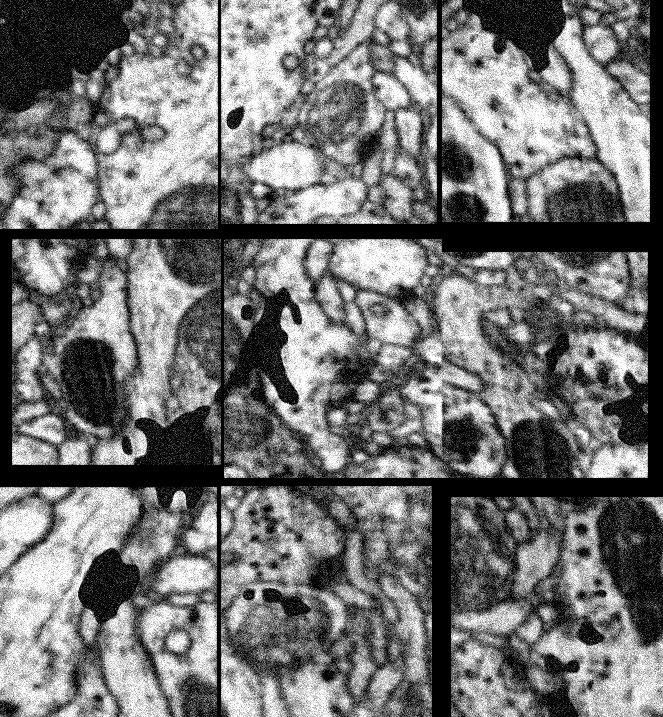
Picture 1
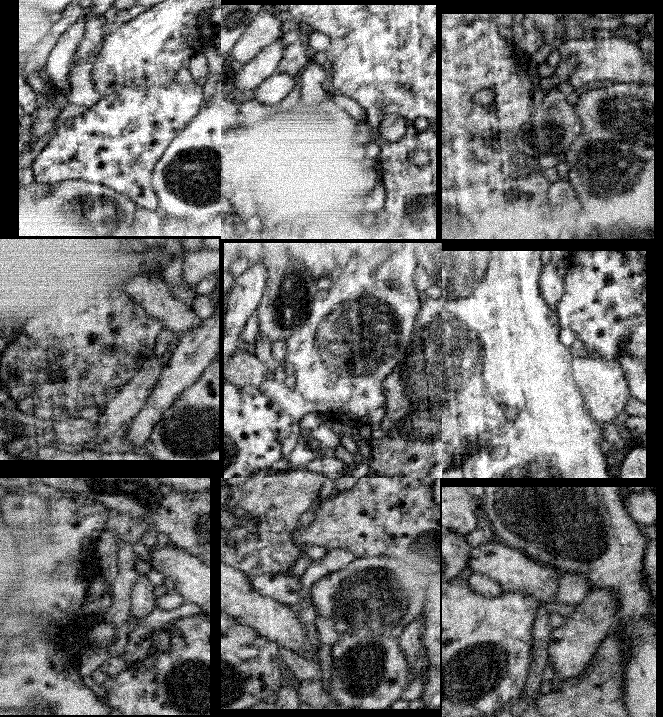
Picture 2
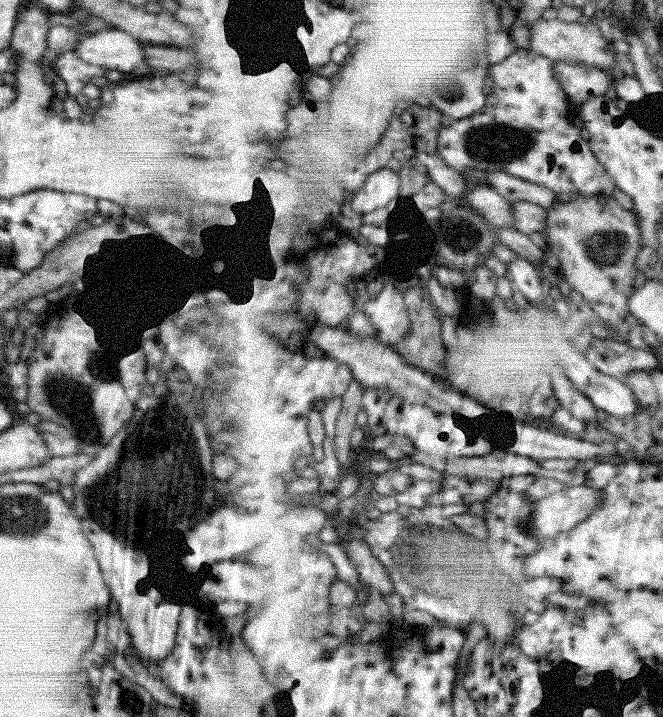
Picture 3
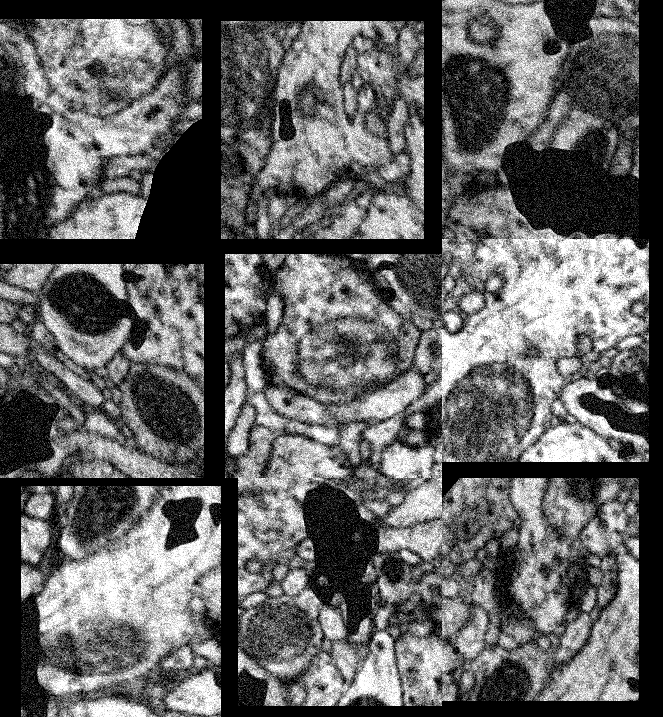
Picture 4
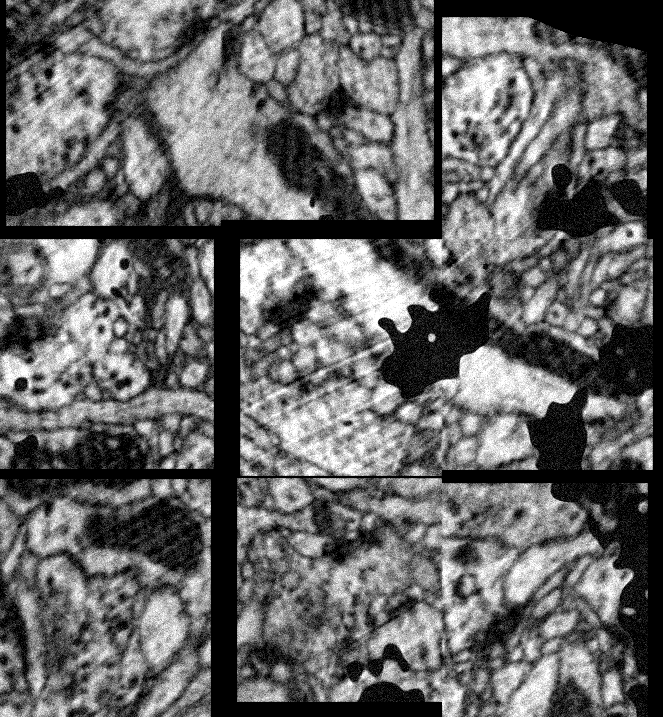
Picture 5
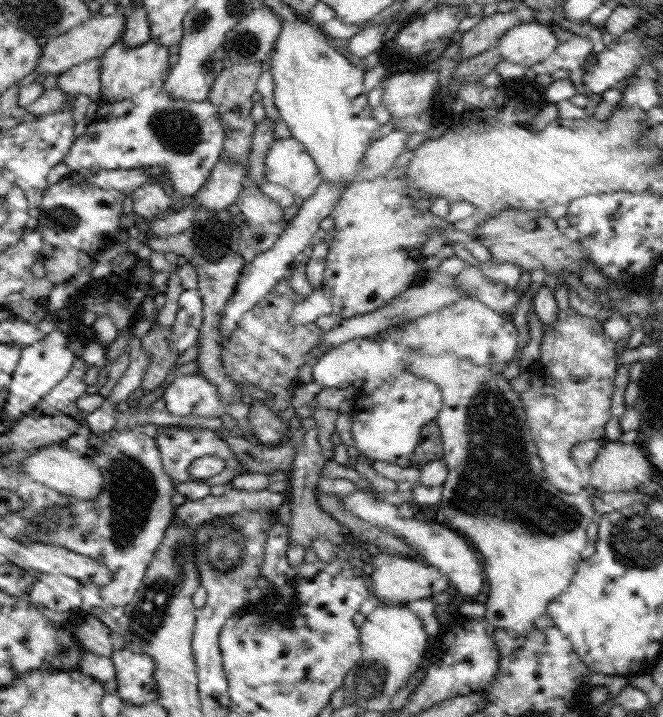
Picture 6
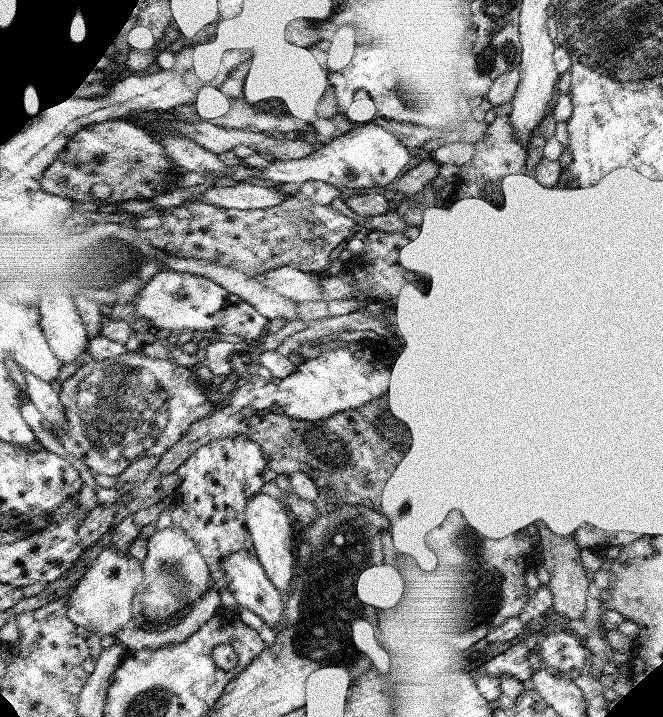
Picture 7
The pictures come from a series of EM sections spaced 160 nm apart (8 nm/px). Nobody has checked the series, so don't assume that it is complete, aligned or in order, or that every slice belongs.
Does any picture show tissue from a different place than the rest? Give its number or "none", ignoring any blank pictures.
none

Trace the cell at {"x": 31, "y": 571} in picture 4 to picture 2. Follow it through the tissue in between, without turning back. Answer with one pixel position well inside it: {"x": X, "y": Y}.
{"x": 645, "y": 506}

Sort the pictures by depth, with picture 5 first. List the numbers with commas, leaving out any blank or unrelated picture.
5, 6, 3, 7, 1, 4, 2

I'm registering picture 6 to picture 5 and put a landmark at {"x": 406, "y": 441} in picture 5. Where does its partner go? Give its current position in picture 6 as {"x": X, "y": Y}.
{"x": 292, "y": 271}

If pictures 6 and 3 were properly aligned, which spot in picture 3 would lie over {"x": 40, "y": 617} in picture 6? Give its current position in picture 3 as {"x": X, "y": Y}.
{"x": 614, "y": 621}

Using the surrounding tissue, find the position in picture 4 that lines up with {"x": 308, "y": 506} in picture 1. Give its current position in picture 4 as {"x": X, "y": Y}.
{"x": 258, "y": 260}

